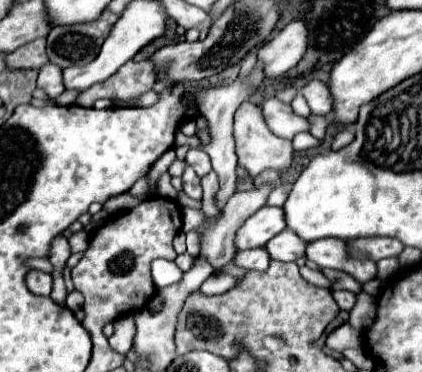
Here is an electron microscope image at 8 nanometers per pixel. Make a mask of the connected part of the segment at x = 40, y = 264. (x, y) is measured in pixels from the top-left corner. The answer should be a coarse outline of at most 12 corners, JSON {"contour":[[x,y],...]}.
{"contour":[[48,257],[29,259],[26,265],[30,269],[53,272]]}

